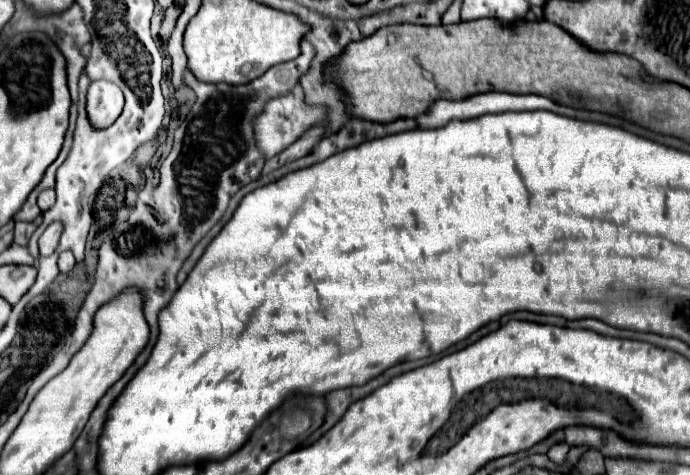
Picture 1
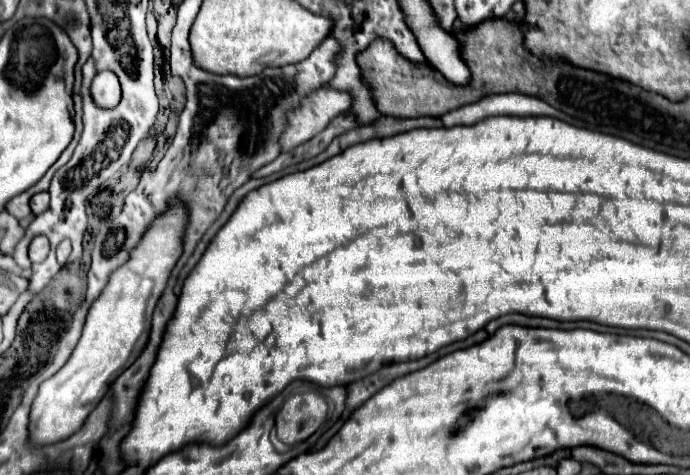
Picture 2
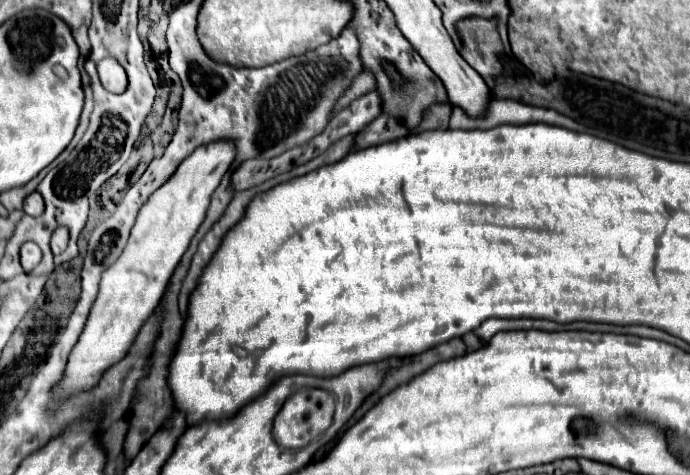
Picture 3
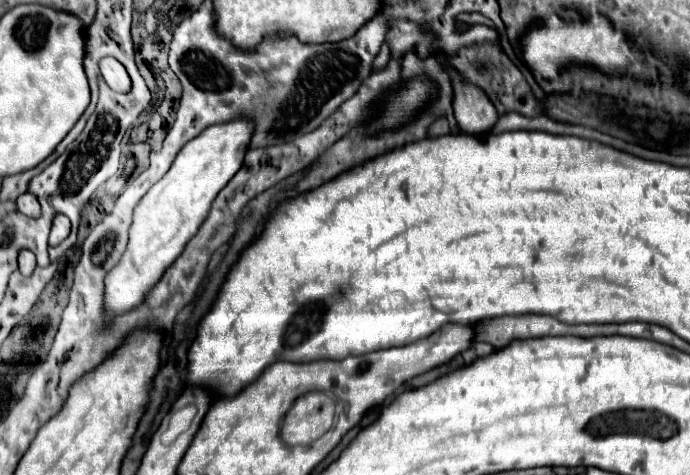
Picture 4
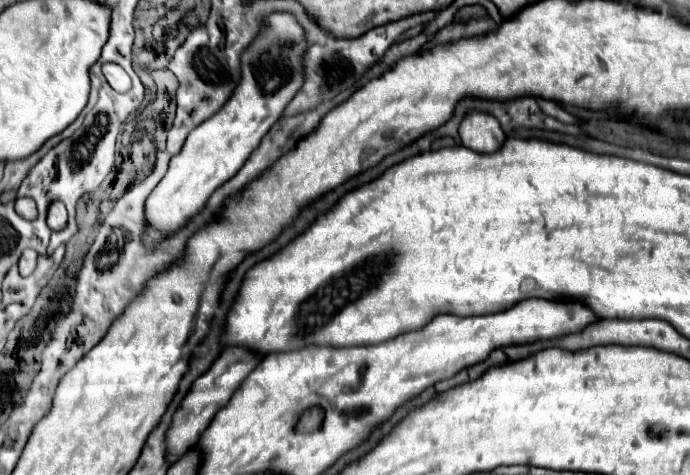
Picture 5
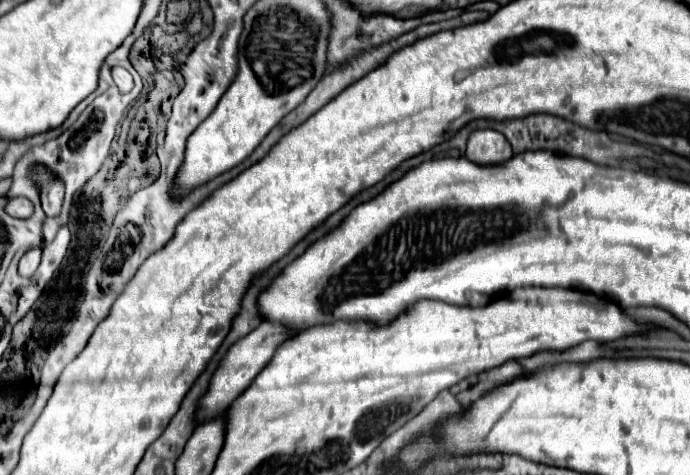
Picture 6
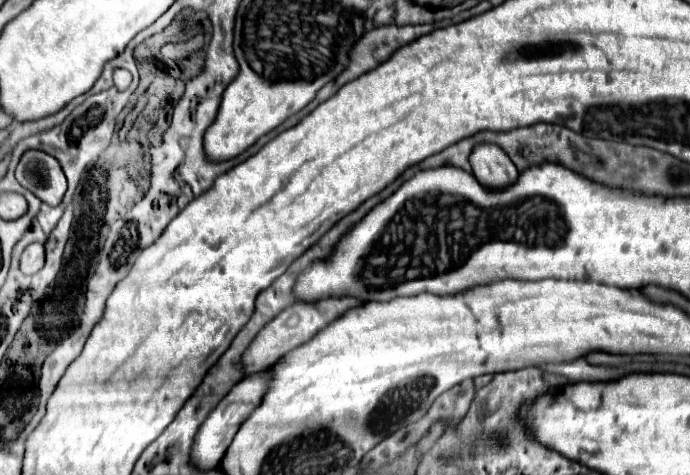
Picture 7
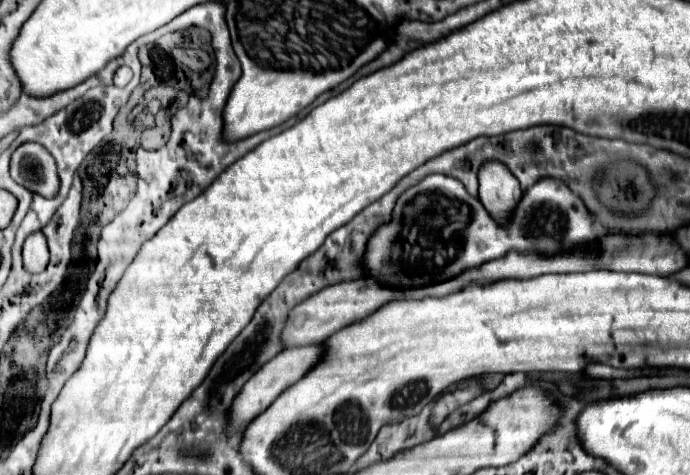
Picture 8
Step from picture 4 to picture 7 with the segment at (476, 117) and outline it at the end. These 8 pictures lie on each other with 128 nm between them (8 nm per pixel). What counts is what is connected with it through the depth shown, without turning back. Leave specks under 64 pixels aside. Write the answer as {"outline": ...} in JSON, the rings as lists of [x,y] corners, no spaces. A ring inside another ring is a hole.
{"outline":[[[478,144],[470,154],[476,180],[488,190],[504,190],[518,180],[518,170],[498,146]]]}

